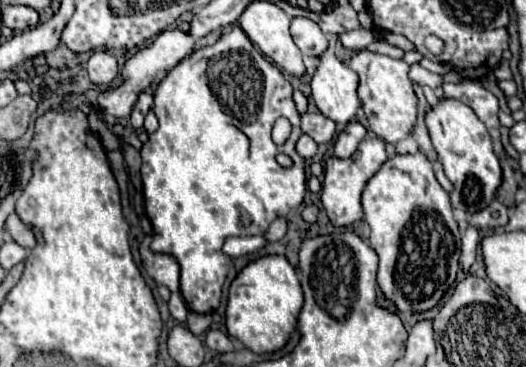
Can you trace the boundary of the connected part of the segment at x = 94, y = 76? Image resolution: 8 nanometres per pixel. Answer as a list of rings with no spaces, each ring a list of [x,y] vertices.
[[[96,50],[96,52],[90,56],[86,68],[88,68],[90,80],[92,80],[94,84],[100,84],[100,86],[102,86],[102,84],[110,84],[110,82],[118,76],[116,58],[114,58],[110,52],[106,52],[106,50]]]

